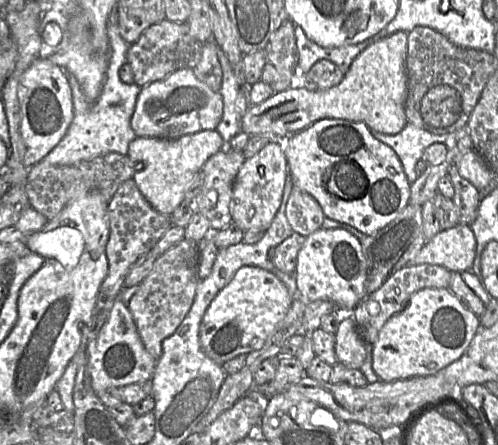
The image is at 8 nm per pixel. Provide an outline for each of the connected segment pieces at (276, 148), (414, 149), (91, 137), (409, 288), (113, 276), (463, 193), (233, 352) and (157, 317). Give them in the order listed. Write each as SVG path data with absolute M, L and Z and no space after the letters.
M271 140L253 157L246 159L232 186L230 214L241 230L267 231L278 212L287 177L287 160L279 140Z
M409 123L400 133L395 135L387 135L374 130L370 131L377 140L394 150L410 184L417 180L416 164L421 160L423 152L429 146L435 143L445 144L448 148L448 152L450 152L452 163L456 157L462 154L456 147L454 133L436 135Z
M116 6L108 17L107 35L110 44L109 64L101 94L96 100L90 101L84 95L75 76L67 73L73 98L73 119L61 141L44 157L42 162L52 166L68 166L111 152L127 155L129 143L137 137L131 127L131 117L142 87L134 83L125 84L119 77L121 66L127 63L127 51L131 44L128 44L119 33Z
M420 264L395 271L375 292L367 295L351 312L365 343L374 345L385 323L401 312L410 298L424 288L449 288L453 273L439 265Z
M133 179L123 182L108 202L109 239L106 245L108 272L96 298L91 316L91 330L87 332L88 341L94 340L108 319L115 299L123 291L128 270L140 256L151 250L164 233L173 225L171 216L155 210L144 198Z
M451 164L447 175L454 186L455 194L452 200L459 210L459 224L470 226L477 217L482 195L470 181L461 175L455 164Z
M243 266L231 282L214 297L200 324L200 343L205 354L218 364L223 364L241 354L260 349L292 305L292 297L284 285L271 272L256 267Z
M185 238L159 256L127 304L145 349L157 361L162 353L163 340L175 332L193 304L200 282L197 276L197 244Z

